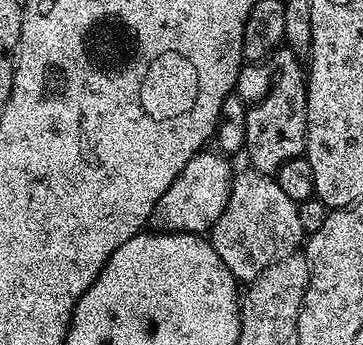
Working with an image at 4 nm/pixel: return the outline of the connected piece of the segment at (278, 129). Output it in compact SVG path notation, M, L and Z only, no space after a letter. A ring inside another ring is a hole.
M280 46L266 60L244 63L237 94L245 106L246 163L256 172L274 174L289 158L304 155L307 147L307 81L295 49Z

